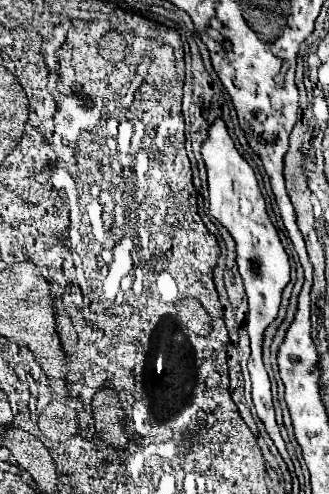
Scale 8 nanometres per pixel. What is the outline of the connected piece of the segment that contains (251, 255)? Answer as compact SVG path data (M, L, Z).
M216 120L208 130L208 140L202 144L202 158L208 172L208 214L218 220L228 234L232 236L236 244L236 266L242 276L242 284L248 296L248 336L250 336L250 376L252 376L252 400L256 406L256 414L262 420L268 436L276 444L280 456L284 462L290 462L290 456L286 452L284 440L280 436L280 428L274 420L274 406L272 406L272 394L270 394L270 378L262 362L262 342L264 342L264 330L274 322L280 310L280 300L286 284L290 282L290 264L288 254L284 252L284 246L280 244L278 232L272 226L266 204L262 198L262 192L258 188L258 180L254 176L254 170L250 164L238 154L234 148L232 138L228 136L224 120Z

